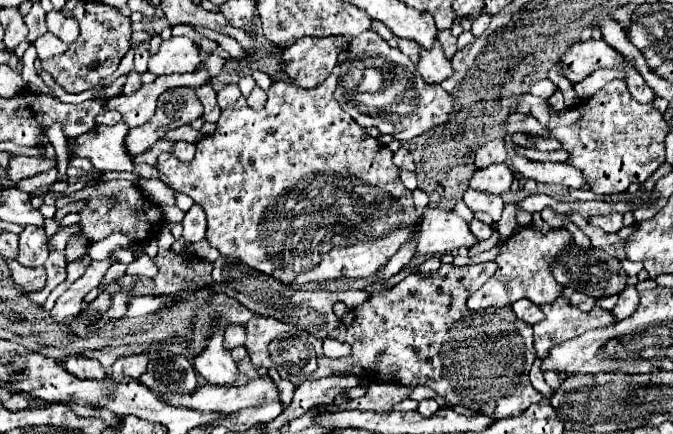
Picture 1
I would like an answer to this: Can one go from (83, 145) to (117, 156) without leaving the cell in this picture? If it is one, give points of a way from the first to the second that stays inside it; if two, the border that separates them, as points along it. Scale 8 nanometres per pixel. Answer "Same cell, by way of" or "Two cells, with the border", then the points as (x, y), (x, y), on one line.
Same cell, by way of (100, 150)

